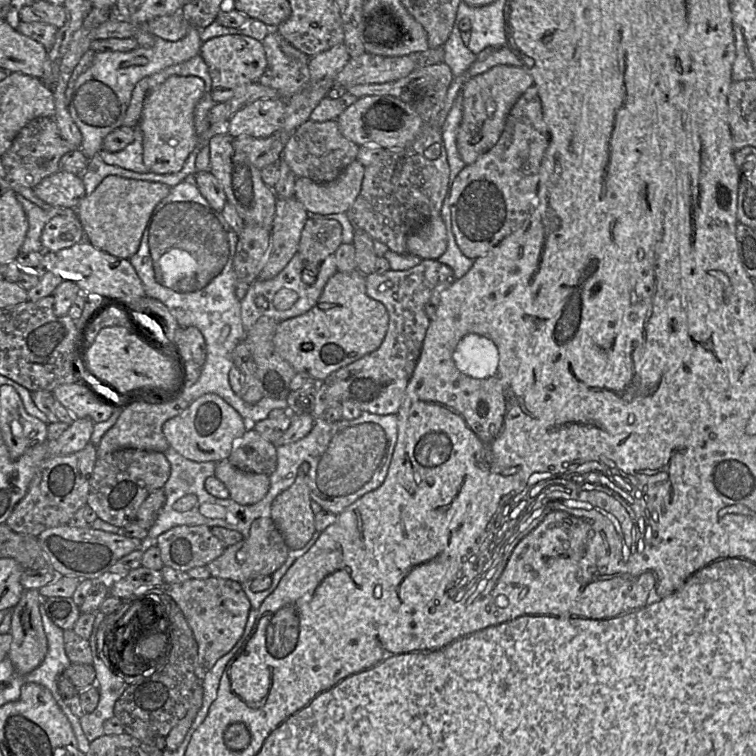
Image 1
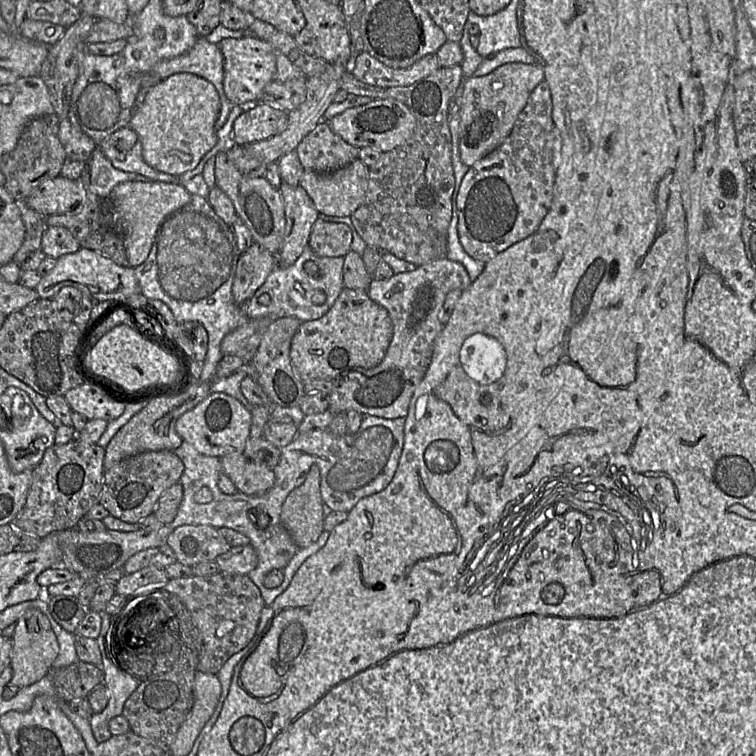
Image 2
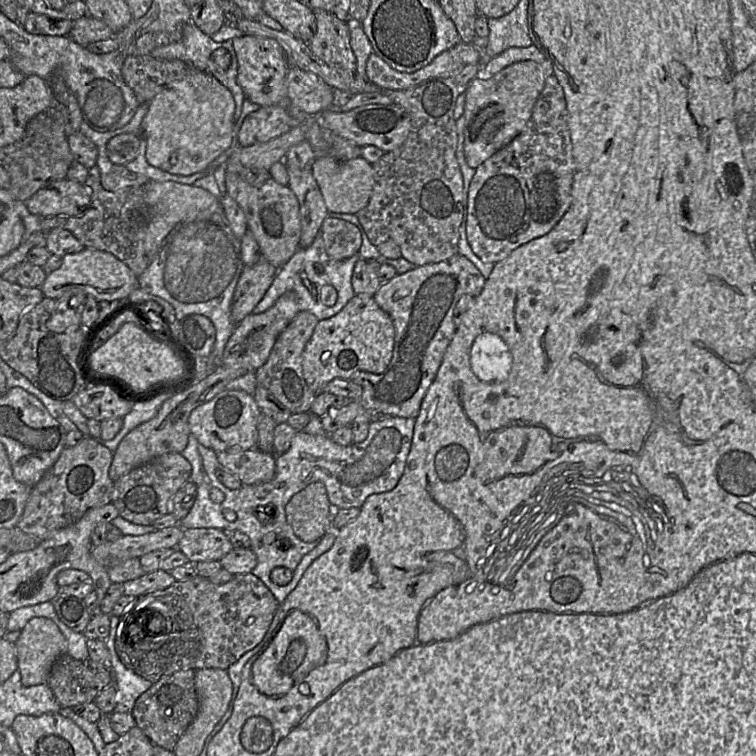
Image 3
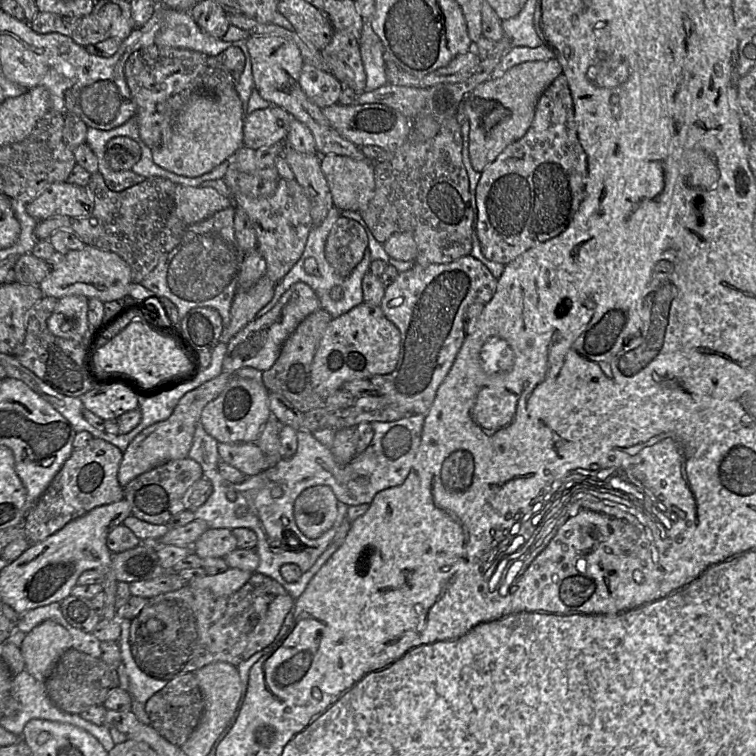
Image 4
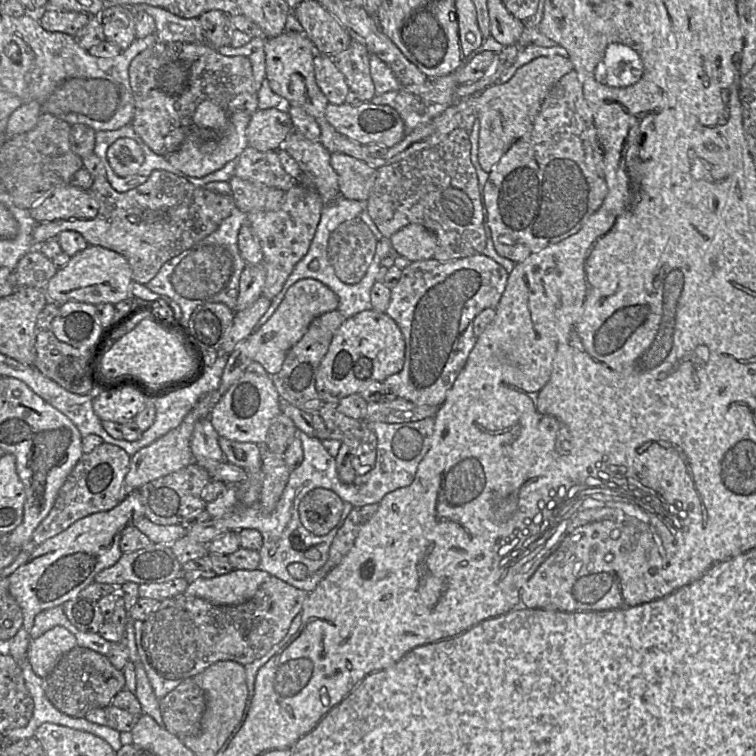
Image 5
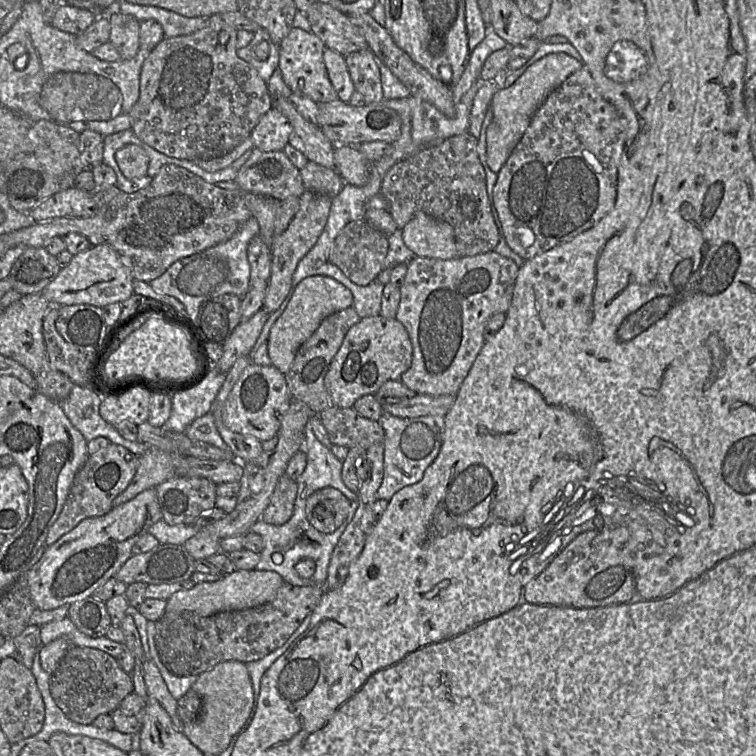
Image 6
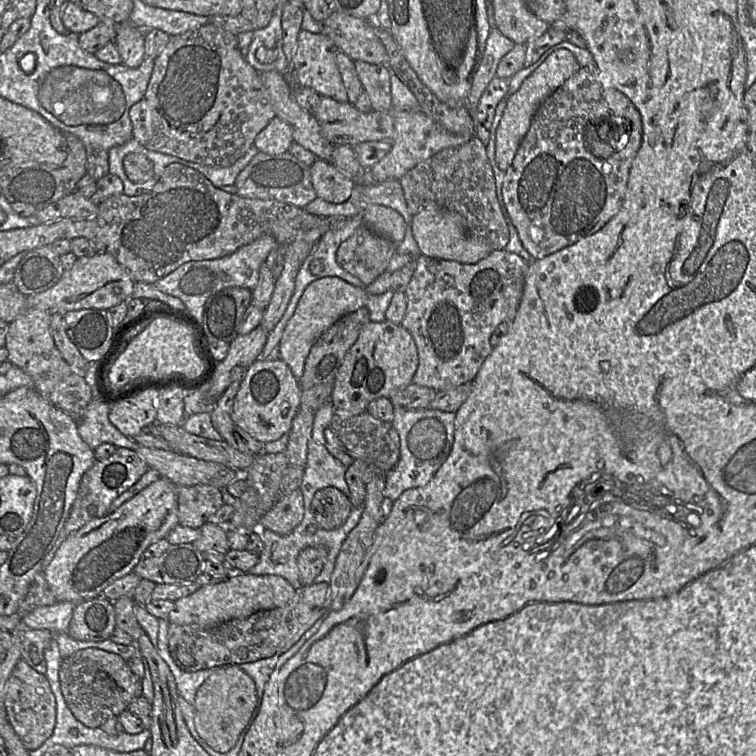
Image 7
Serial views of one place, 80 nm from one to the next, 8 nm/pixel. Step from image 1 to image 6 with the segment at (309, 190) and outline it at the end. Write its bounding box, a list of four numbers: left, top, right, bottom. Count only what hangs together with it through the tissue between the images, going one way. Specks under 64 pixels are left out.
[334,146,370,186]

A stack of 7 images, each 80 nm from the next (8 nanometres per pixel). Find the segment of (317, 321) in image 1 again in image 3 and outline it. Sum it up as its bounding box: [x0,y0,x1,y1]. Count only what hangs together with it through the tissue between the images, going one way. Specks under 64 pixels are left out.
[302,294,395,392]

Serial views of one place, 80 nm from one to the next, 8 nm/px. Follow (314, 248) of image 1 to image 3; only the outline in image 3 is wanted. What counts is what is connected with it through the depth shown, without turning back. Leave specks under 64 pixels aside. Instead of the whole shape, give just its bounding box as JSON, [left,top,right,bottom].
[320,217,362,260]

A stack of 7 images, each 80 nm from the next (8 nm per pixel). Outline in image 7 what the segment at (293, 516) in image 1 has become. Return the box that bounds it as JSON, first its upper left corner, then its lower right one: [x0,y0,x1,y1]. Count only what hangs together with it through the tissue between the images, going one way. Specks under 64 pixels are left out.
[311,486,352,530]

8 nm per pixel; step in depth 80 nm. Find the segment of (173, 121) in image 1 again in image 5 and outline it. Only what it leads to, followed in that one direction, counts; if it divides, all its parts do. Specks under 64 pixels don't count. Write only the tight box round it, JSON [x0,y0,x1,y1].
[164,111,250,177]

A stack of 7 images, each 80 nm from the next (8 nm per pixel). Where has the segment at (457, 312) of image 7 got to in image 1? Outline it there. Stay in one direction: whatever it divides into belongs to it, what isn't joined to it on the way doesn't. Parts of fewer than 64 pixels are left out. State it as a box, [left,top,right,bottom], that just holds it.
[314,260,455,418]

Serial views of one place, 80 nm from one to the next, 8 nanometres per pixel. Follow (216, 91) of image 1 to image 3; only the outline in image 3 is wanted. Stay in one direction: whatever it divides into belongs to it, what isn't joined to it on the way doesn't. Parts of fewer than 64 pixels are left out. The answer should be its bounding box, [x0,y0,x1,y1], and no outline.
[231,35,291,107]

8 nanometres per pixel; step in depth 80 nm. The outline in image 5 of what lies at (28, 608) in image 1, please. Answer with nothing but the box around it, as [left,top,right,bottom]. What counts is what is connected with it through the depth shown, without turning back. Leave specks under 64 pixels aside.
[27,626,76,679]

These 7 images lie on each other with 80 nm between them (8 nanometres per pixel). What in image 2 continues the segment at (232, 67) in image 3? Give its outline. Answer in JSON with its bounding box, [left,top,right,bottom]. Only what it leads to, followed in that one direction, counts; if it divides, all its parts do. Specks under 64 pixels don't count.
[151,36,225,96]

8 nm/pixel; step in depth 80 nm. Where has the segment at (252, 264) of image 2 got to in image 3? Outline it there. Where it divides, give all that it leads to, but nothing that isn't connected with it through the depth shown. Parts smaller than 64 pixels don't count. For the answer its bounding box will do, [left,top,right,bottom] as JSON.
[231,258,277,325]

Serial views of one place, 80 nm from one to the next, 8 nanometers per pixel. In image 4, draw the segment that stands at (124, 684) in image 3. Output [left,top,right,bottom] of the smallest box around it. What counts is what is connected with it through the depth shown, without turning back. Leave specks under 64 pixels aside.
[120,641,170,703]

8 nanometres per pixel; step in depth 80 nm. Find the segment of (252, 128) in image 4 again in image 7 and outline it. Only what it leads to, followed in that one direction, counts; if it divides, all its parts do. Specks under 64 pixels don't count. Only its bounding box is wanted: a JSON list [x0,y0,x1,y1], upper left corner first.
[253,116,293,154]

